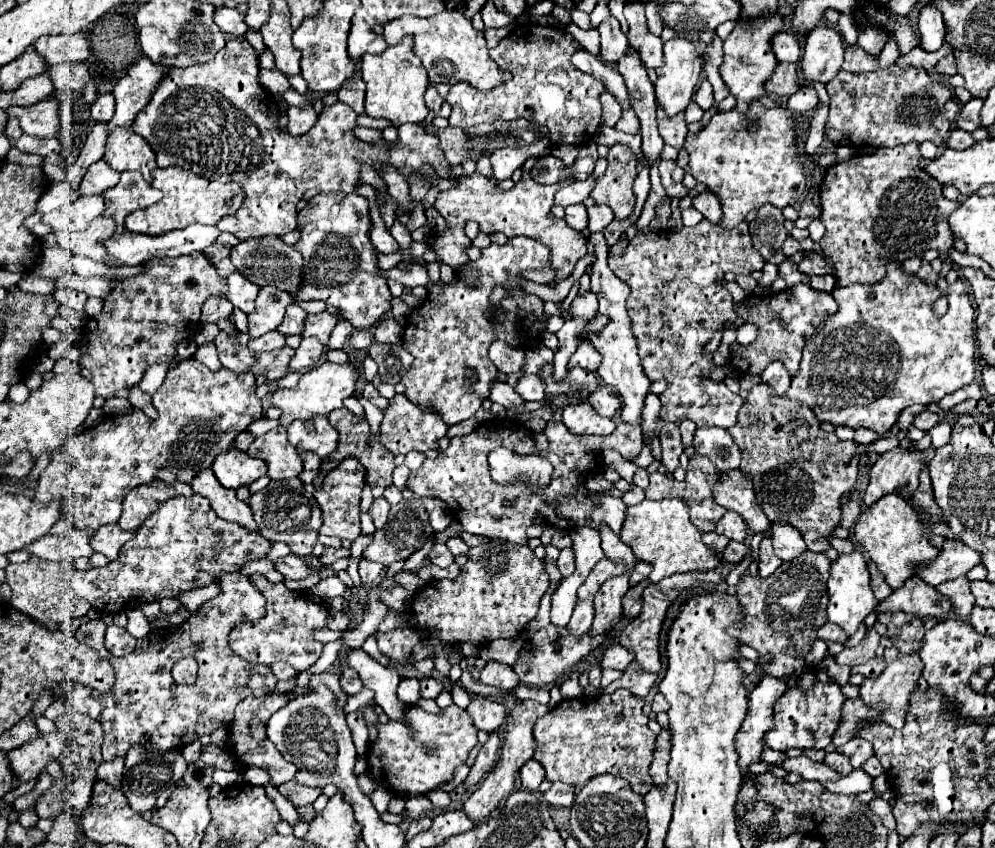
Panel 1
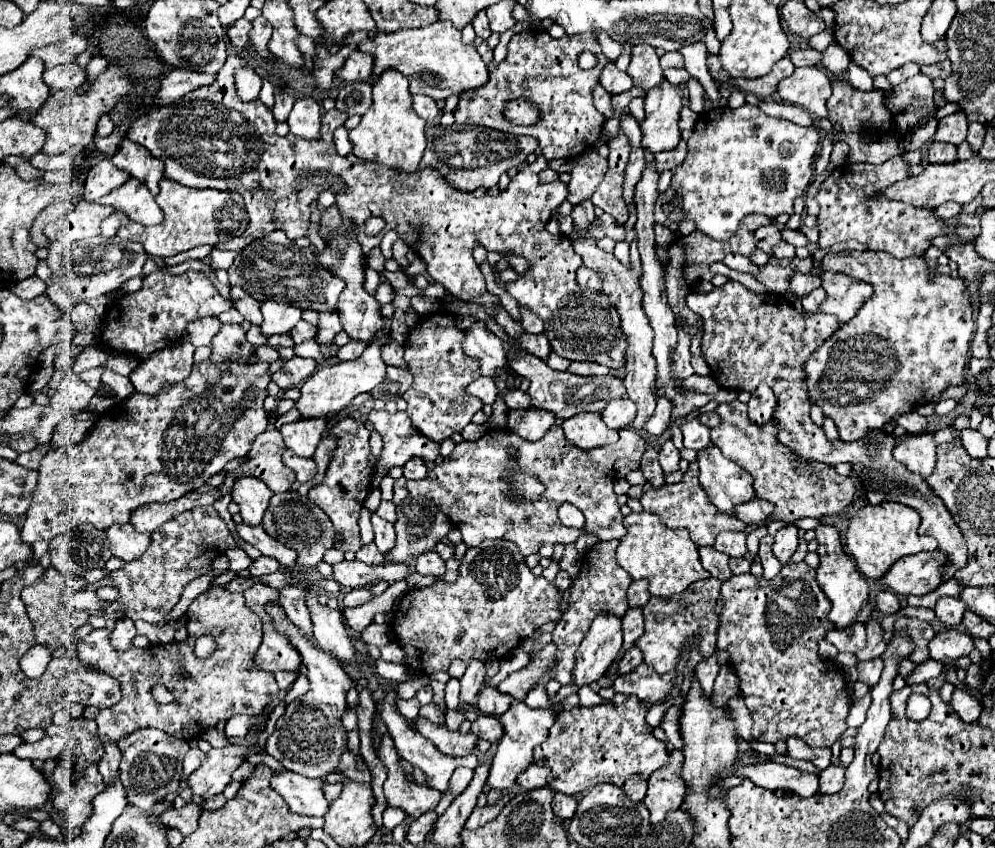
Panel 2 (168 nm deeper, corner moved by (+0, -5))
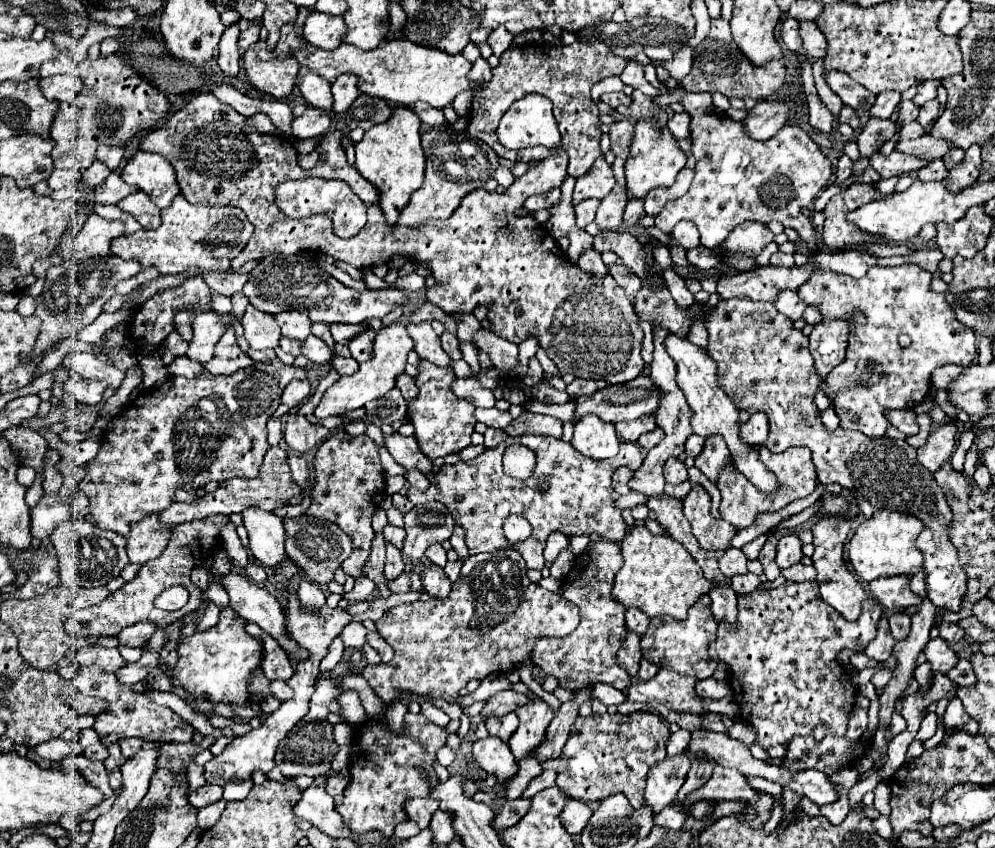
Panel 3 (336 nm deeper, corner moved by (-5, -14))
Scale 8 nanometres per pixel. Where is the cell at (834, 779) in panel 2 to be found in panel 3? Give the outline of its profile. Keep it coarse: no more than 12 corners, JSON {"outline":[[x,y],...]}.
{"outline":[[837,786],[839,800],[821,806],[821,814],[831,824],[841,824],[849,814],[849,798]]}

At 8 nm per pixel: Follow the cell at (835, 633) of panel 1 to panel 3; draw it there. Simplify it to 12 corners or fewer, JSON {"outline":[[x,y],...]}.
{"outline":[[865,652],[853,654],[851,664],[857,670],[877,668],[879,662],[867,658]]}

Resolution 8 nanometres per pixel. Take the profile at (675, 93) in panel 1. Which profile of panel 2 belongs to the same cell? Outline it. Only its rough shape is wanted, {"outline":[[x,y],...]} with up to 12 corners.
{"outline":[[682,85],[646,93],[642,147],[658,153],[680,141]]}

